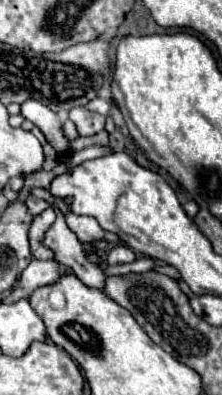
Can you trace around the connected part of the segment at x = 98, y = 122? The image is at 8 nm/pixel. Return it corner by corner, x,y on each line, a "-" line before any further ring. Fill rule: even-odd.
75,107
69,111
69,119
75,123
77,127
77,133
81,137
87,137
87,135
95,135
99,131
103,131
105,127
105,117
95,113
95,111
89,111
85,107

